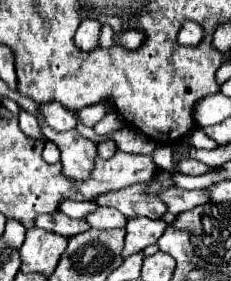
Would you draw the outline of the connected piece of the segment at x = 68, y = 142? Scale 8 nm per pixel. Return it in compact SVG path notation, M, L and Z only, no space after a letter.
M39 120L39 124L43 128L45 138L55 142L61 150L63 174L69 180L87 180L97 158L97 144L93 140L83 138L77 130L55 132L45 124L45 120Z

